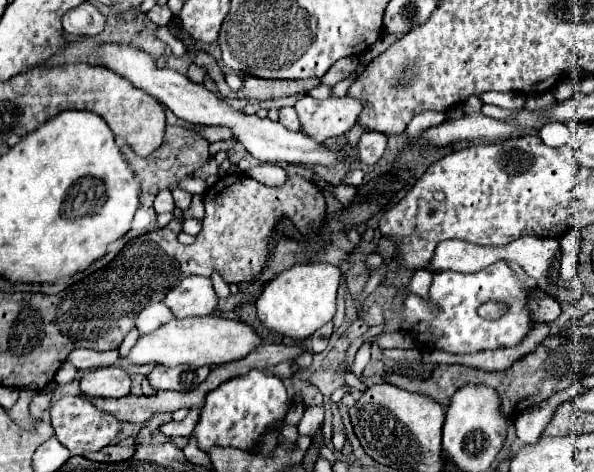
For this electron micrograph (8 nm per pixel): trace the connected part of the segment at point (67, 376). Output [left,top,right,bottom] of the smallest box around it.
[56,362,76,384]

